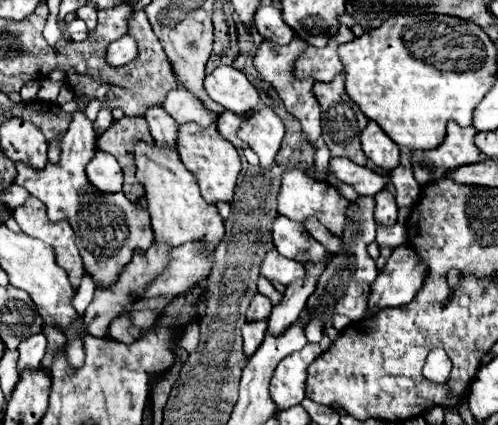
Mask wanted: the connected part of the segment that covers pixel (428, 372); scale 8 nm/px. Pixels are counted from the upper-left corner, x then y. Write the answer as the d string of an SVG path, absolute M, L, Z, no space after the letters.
M440 348L433 349L427 356L422 374L426 379L438 384L444 384L449 379L452 362L447 353Z

